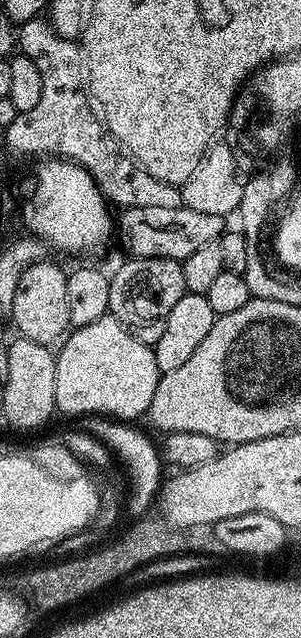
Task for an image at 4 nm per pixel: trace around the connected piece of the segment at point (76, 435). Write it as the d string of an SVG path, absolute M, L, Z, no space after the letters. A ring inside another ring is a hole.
M84 416L82 418L81 423L84 425L76 425L75 423L70 424L67 428L69 430L69 441L71 443L81 443L81 445L85 445L87 449L89 449L89 445L91 445L91 441L93 441L93 447L99 447L95 445L96 441L99 443L103 443L108 450L110 450L114 458L120 464L123 464L124 470L126 472L128 484L129 484L129 492L128 492L128 501L126 503L126 514L130 516L130 518L138 519L146 516L150 511L148 511L153 503L156 502L158 493L163 485L163 474L161 475L161 465L163 466L163 459L161 456L160 448L158 444L156 445L151 441L150 437L143 433L141 430L135 428L134 424L123 422L122 420L114 420L109 417L100 416Z

